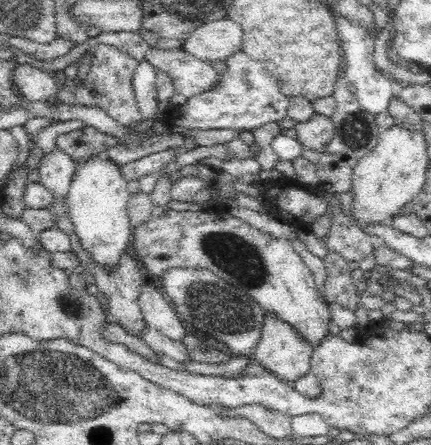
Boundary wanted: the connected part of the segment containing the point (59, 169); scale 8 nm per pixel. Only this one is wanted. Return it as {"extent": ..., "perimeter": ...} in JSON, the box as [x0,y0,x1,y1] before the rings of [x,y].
{"extent":[37,146,76,197],"perimeter":[[[56,146],[43,155],[37,170],[43,186],[55,195],[65,197],[76,170],[76,162]]]}

